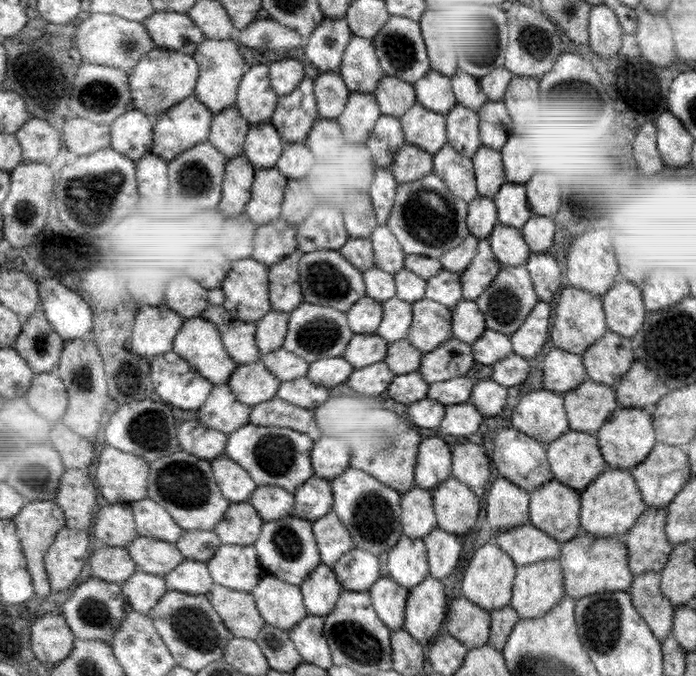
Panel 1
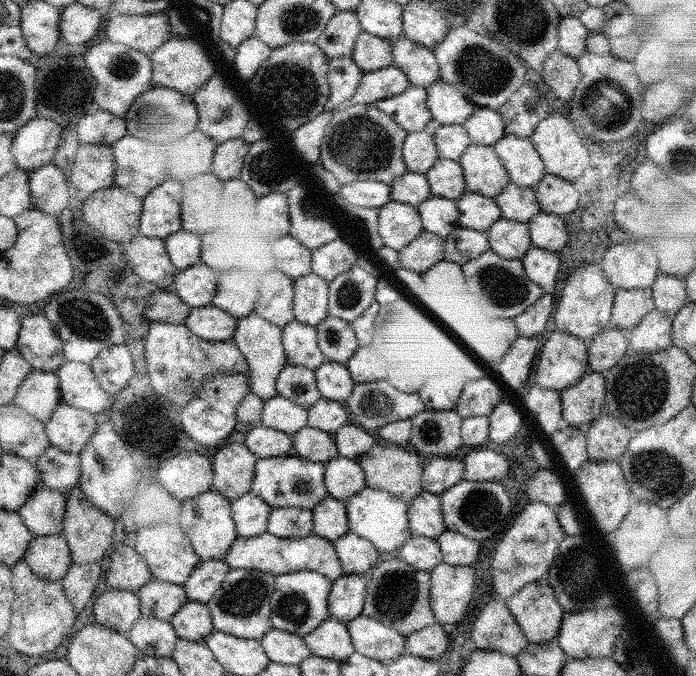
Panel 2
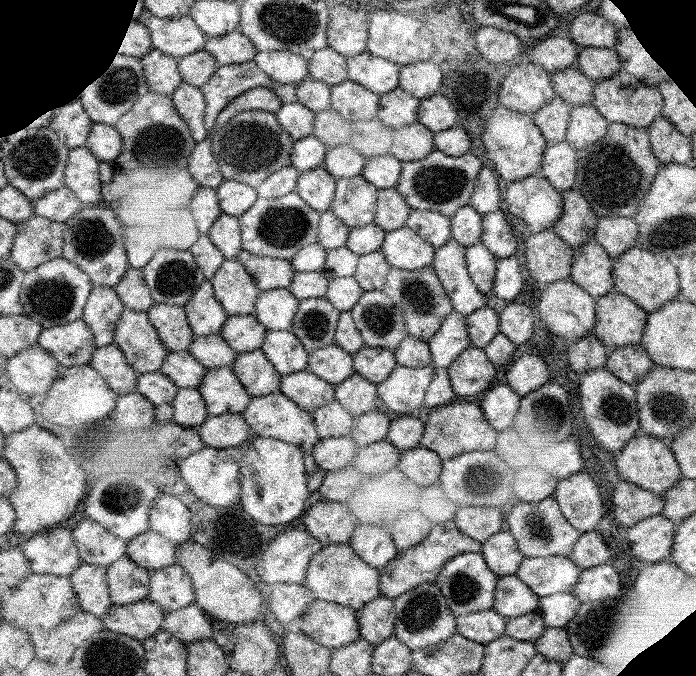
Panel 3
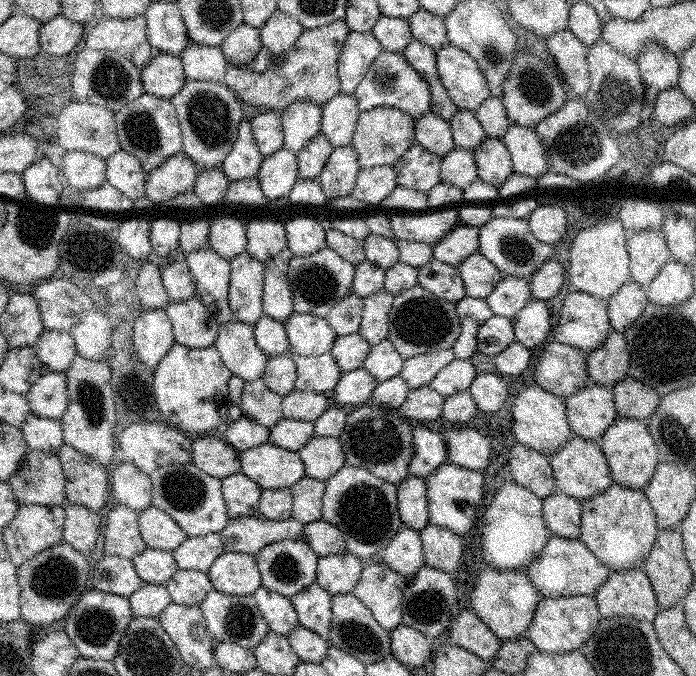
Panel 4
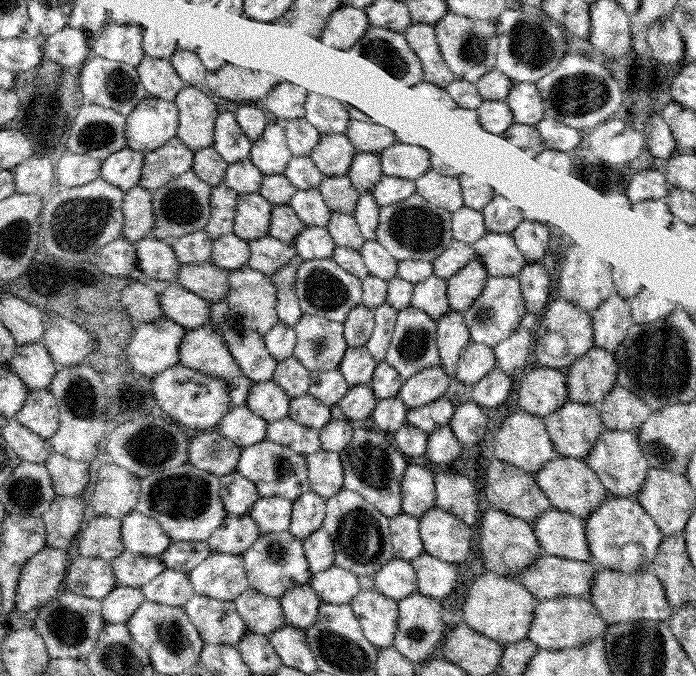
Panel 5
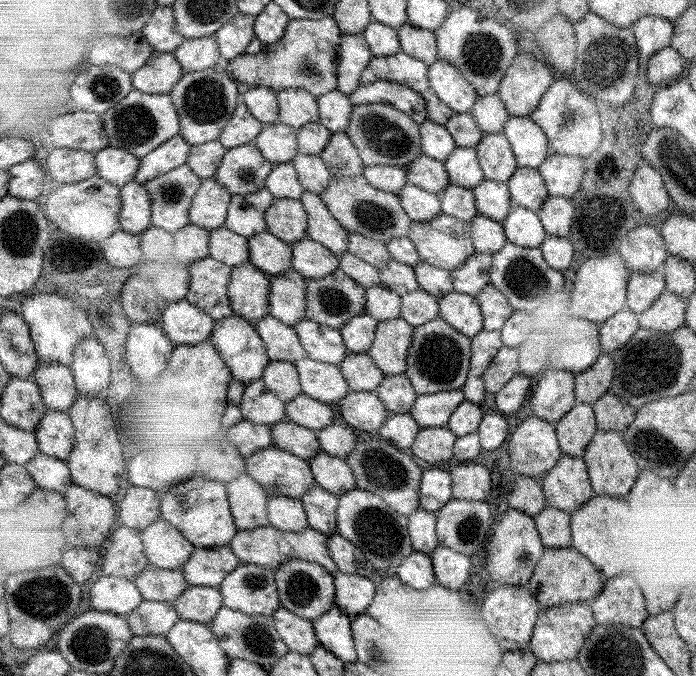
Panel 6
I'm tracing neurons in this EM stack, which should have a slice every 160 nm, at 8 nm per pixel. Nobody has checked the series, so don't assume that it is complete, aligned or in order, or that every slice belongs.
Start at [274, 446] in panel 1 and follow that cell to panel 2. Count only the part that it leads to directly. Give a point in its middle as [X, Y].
[288, 480]

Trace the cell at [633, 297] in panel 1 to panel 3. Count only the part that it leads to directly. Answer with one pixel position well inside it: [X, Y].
[561, 160]

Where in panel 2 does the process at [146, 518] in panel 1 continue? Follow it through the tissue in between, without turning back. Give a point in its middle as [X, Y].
[170, 552]

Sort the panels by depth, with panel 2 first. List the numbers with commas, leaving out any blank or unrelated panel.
2, 3, 6, 4, 5, 1

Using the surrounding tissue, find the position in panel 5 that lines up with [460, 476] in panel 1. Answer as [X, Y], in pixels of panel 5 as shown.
[448, 503]

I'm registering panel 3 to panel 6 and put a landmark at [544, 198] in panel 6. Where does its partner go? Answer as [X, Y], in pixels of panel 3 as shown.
[410, 104]

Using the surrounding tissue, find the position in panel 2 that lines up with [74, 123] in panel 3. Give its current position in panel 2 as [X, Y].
[241, 16]

